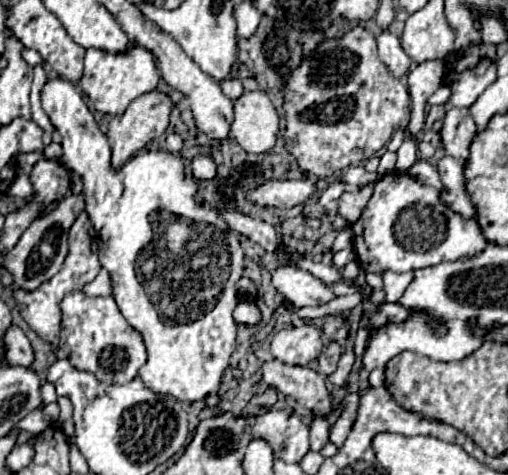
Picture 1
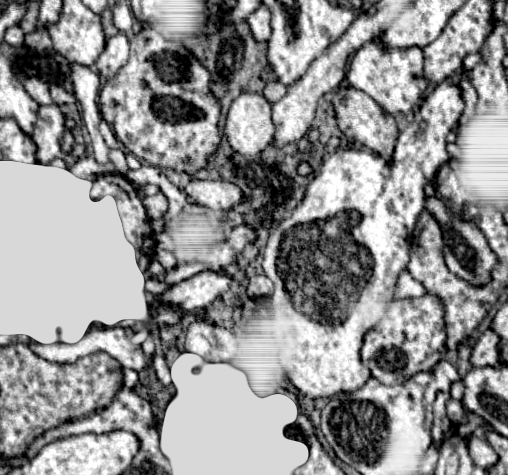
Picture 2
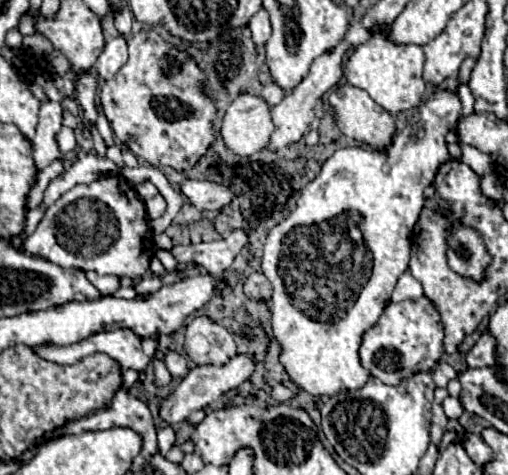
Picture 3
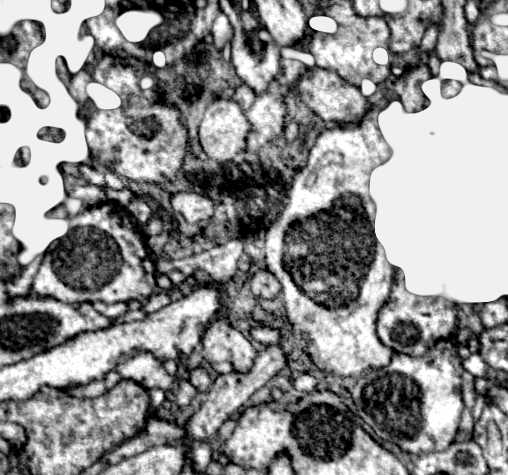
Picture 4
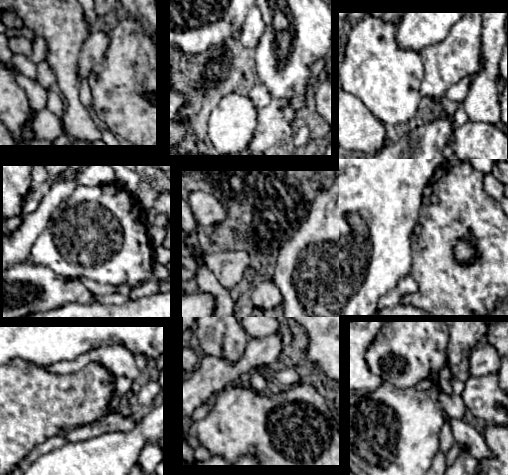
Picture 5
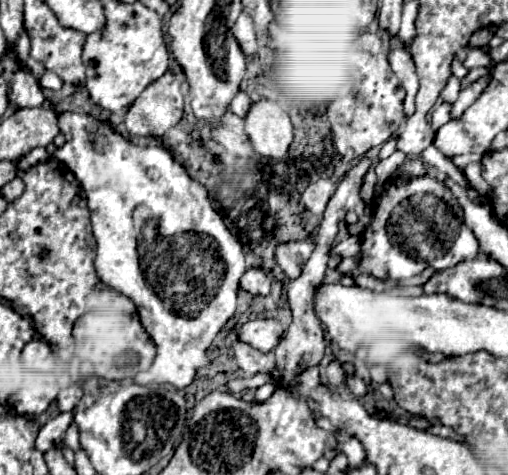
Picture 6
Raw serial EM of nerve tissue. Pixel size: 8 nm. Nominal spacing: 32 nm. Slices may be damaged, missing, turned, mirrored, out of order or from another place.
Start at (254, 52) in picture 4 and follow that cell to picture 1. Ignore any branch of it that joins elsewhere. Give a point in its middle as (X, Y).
(203, 27)

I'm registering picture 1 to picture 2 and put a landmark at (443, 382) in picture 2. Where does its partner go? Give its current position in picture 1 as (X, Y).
(64, 382)

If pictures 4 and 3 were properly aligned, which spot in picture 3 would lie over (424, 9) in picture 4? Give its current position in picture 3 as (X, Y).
(463, 44)

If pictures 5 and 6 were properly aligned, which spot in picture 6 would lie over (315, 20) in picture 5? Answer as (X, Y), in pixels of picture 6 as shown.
(184, 24)

